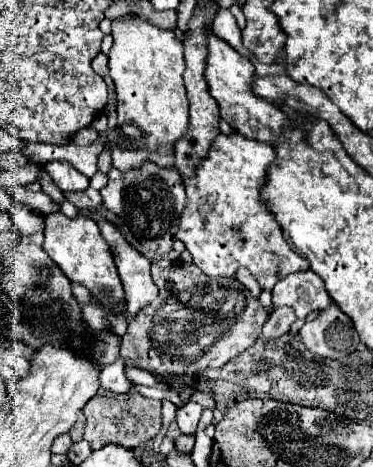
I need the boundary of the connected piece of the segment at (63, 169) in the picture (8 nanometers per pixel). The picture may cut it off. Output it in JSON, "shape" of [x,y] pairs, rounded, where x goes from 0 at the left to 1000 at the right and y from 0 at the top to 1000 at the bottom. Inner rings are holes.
{"shape":[[[129,347],[118,364],[134,373],[145,394],[177,411],[177,407],[231,407],[241,398],[241,381],[204,368],[182,347]]]}

